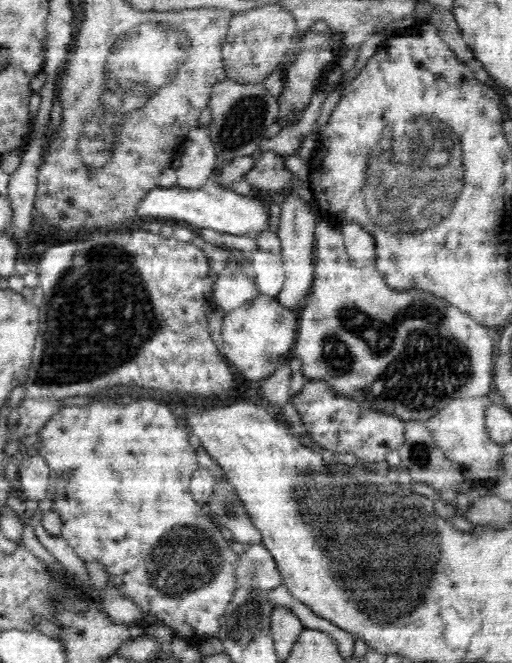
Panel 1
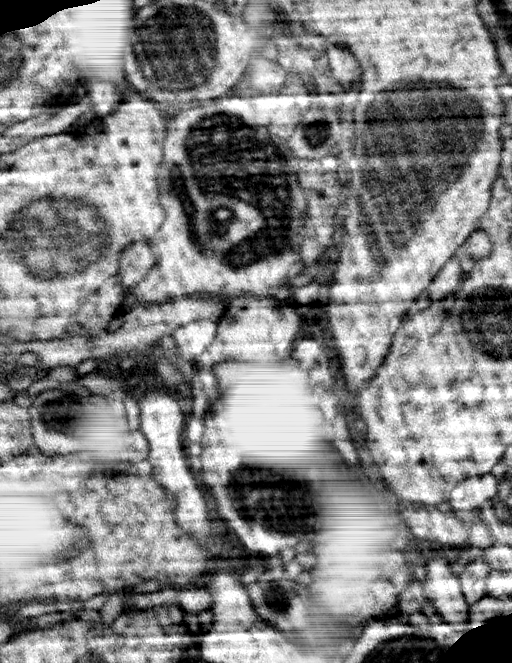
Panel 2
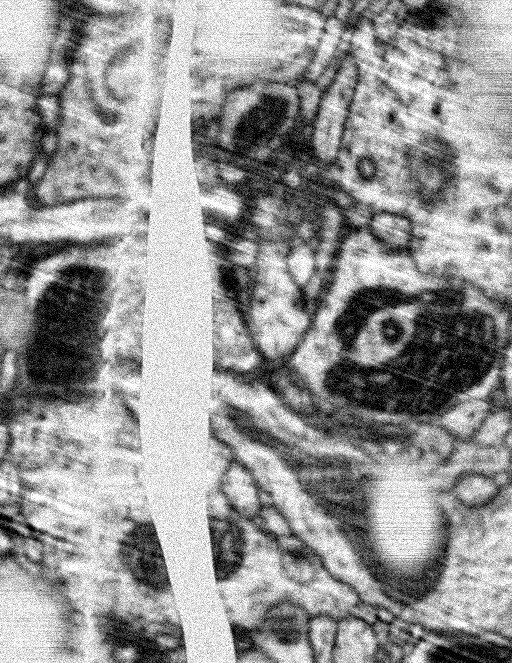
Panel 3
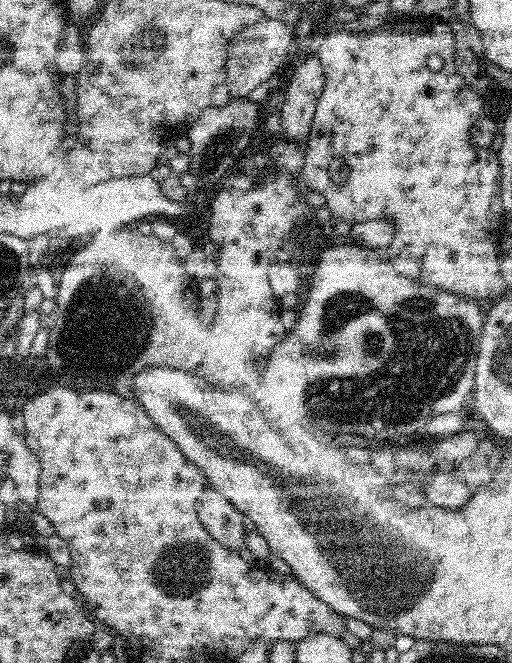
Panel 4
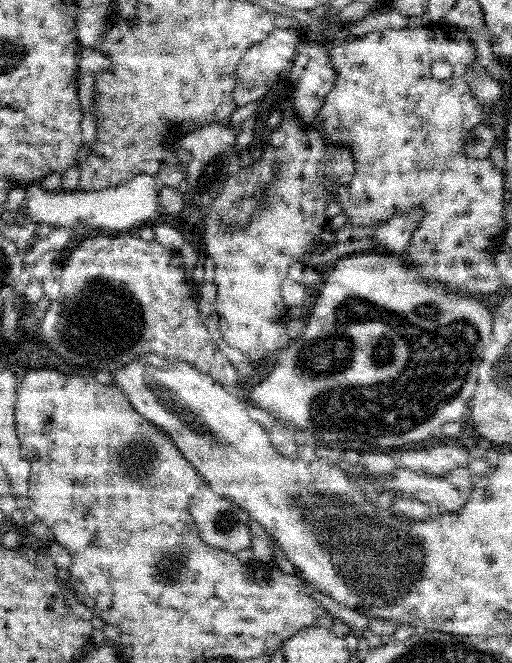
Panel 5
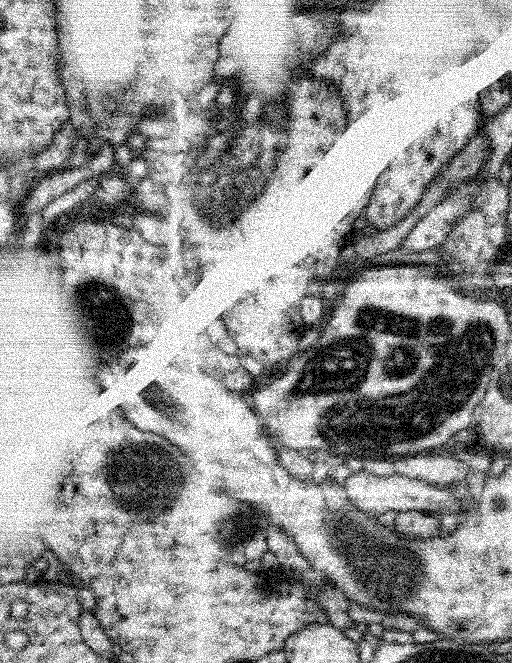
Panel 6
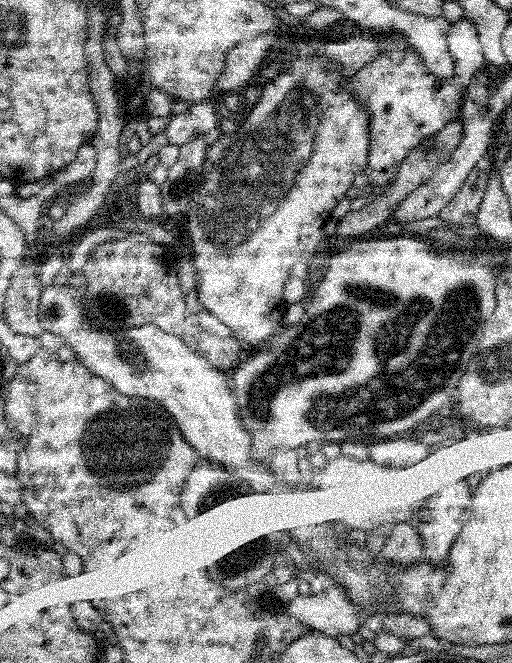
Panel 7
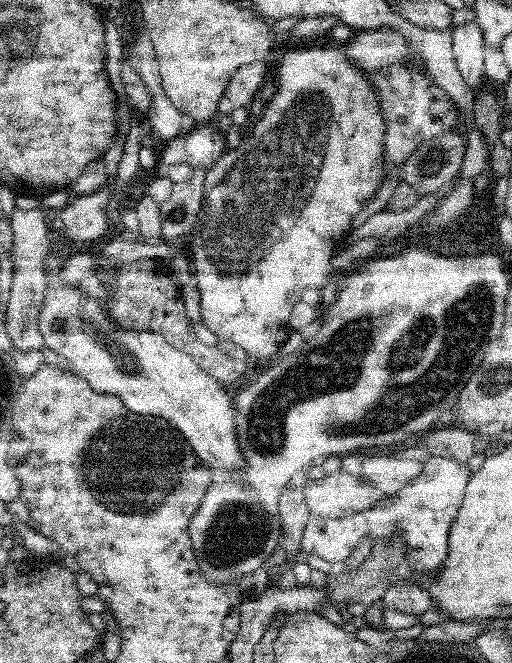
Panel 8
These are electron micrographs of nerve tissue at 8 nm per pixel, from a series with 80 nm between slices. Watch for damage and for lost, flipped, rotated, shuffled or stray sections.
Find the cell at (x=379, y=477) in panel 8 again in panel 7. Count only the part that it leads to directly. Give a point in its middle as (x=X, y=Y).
(x=405, y=454)

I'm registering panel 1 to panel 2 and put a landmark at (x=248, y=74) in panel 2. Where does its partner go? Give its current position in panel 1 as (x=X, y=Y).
(x=500, y=413)

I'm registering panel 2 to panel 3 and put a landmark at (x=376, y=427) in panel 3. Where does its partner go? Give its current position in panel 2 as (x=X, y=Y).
(x=318, y=193)

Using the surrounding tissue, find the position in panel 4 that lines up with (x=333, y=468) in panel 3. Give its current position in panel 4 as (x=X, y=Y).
(x=321, y=483)

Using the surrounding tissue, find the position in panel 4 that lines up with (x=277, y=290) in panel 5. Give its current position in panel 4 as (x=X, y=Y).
(x=271, y=285)

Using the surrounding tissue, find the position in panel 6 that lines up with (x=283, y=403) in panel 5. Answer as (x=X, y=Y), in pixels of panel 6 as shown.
(x=293, y=409)

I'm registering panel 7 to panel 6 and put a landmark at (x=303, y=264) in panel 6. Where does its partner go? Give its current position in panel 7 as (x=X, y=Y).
(x=282, y=236)

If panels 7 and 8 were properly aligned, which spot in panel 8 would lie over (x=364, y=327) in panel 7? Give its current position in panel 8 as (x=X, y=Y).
(x=370, y=343)

